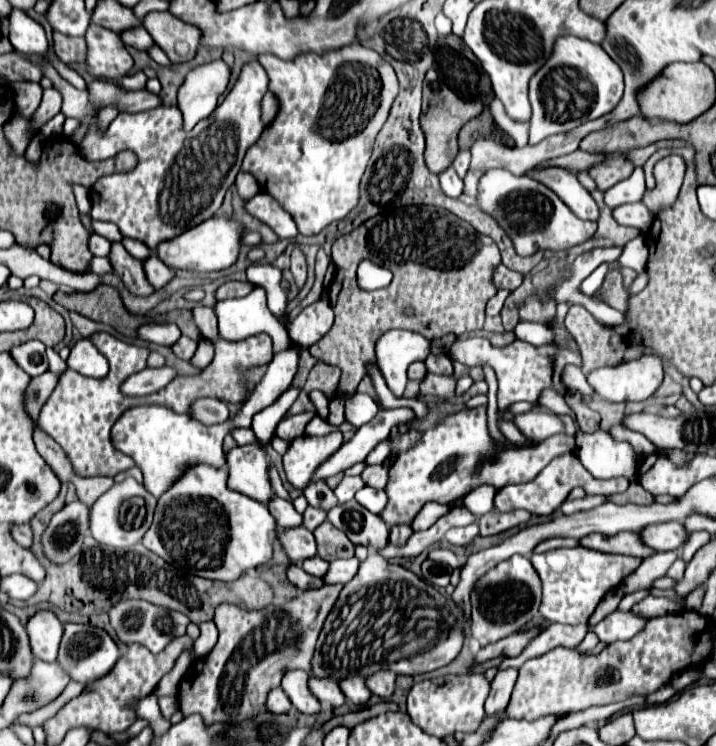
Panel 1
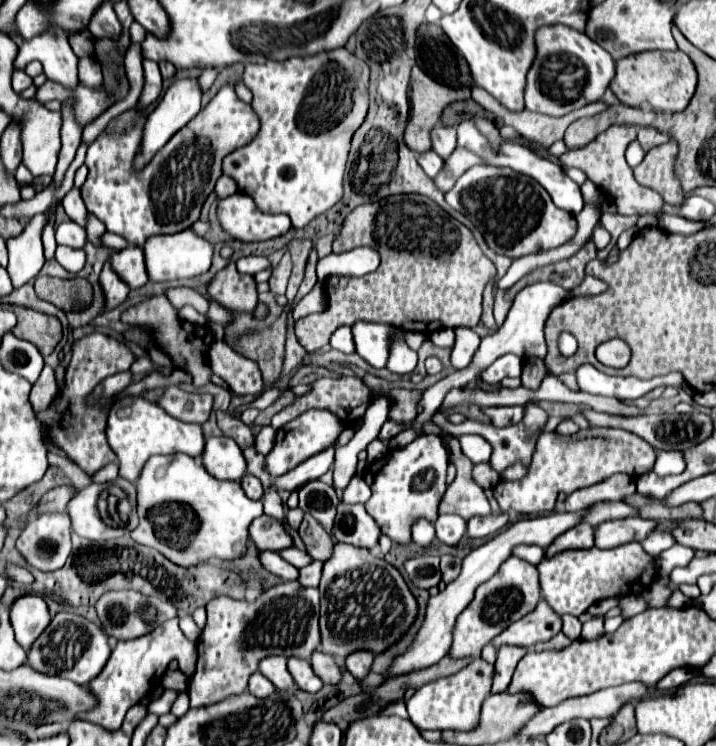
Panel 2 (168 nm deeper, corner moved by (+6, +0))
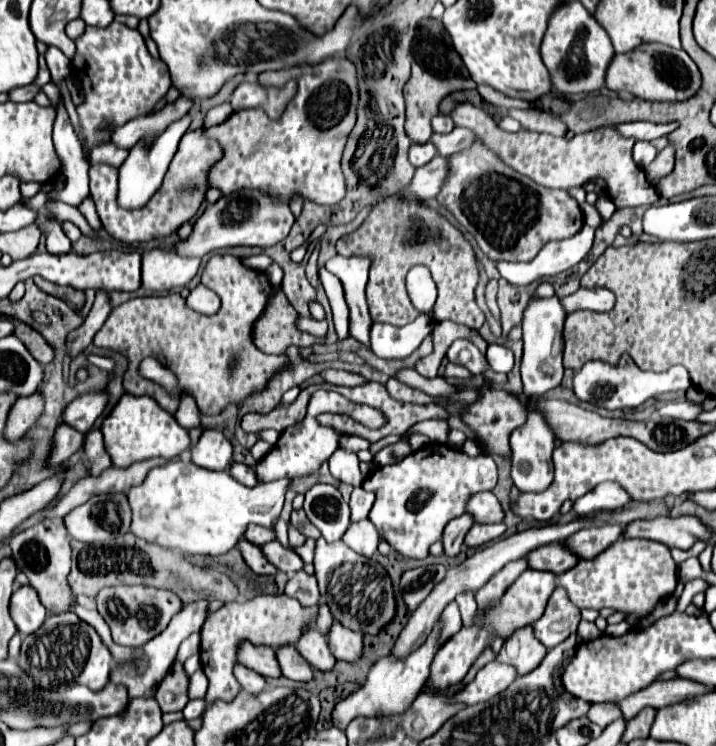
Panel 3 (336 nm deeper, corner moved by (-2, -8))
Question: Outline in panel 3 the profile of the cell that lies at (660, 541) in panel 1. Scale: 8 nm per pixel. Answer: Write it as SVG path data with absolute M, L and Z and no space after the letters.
M592 524L576 532L576 536L568 536L562 544L568 544L568 548L572 548L580 558L594 558L616 542L622 536L622 530L620 524Z

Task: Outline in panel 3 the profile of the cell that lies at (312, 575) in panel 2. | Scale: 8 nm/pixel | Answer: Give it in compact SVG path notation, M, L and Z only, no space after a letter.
M304 570L296 572L284 588L286 596L292 596L294 600L300 600L300 604L306 606L316 606L320 600L320 592L318 592L318 584L316 584L316 576L308 576Z

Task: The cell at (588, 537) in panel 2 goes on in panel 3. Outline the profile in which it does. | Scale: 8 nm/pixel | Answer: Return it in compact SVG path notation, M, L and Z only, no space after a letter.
M546 544L544 548L536 548L536 552L528 552L528 566L534 570L548 570L562 574L568 568L576 566L578 558L564 548L564 544Z

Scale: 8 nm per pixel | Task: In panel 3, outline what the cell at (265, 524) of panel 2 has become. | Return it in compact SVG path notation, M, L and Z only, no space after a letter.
M248 524L248 528L244 530L244 538L246 538L248 542L252 542L252 544L260 546L260 544L264 544L264 542L274 540L276 536L274 536L274 532L272 532L272 530L268 530L268 528L264 528L264 526Z

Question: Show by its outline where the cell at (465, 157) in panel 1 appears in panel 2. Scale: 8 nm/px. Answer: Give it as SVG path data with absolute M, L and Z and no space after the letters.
M436 126L432 130L432 144L434 144L434 152L442 160L448 160L448 156L452 156L452 152L456 150L456 130L454 128L444 128L444 126Z

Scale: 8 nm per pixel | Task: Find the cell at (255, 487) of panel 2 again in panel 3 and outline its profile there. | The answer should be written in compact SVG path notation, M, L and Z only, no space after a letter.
M232 462L232 468L228 468L228 472L240 482L240 484L244 484L244 486L256 486L256 474L254 474L254 470L250 468L250 466L246 466L246 464L240 464L240 462Z

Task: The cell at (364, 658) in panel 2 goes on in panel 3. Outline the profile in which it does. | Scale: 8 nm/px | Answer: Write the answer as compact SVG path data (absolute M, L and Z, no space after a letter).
M336 620L328 630L328 644L338 660L358 660L362 654L362 634L344 628Z

